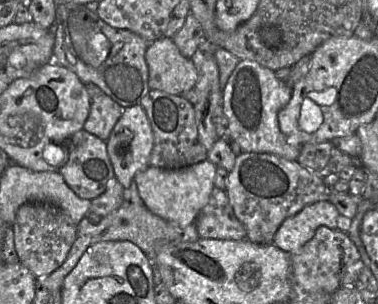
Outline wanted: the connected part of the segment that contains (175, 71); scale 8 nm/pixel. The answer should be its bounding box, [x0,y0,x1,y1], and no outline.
[145,36,197,95]

